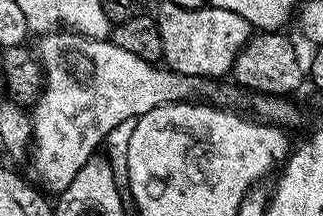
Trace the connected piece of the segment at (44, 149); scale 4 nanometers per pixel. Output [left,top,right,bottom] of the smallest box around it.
[28,31,302,195]

